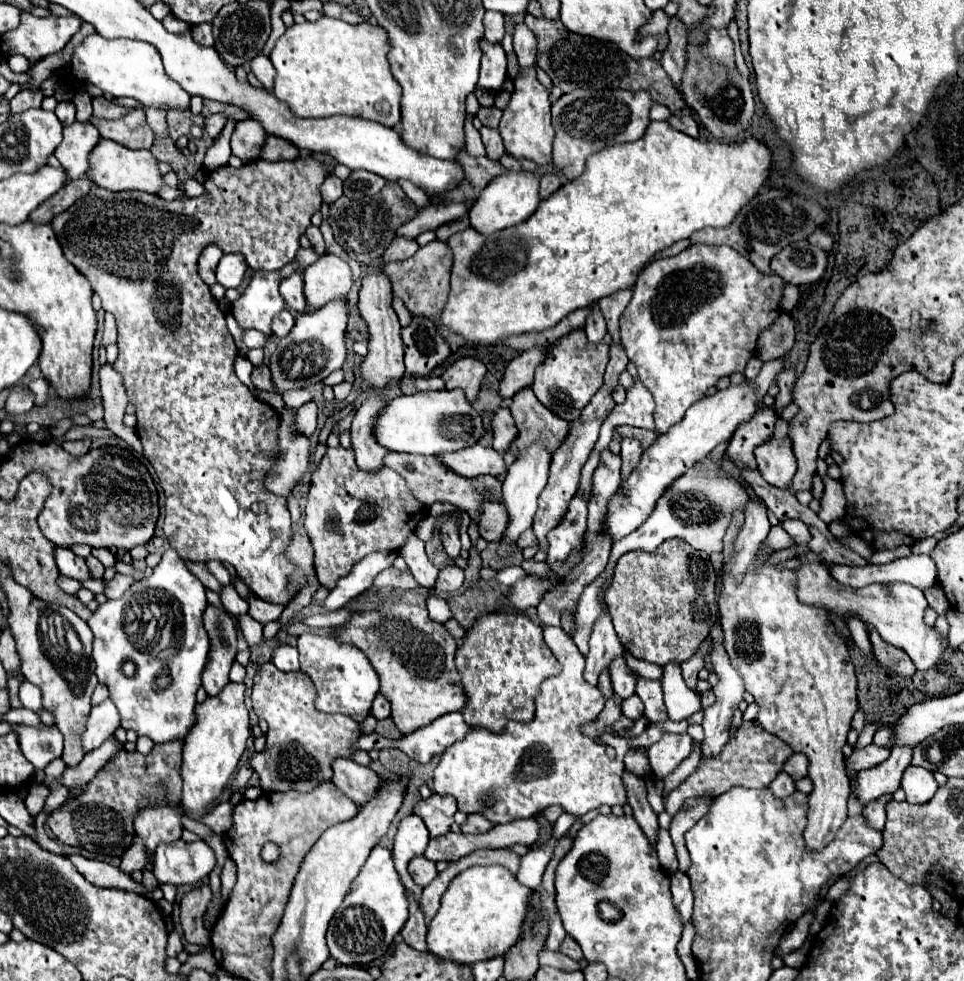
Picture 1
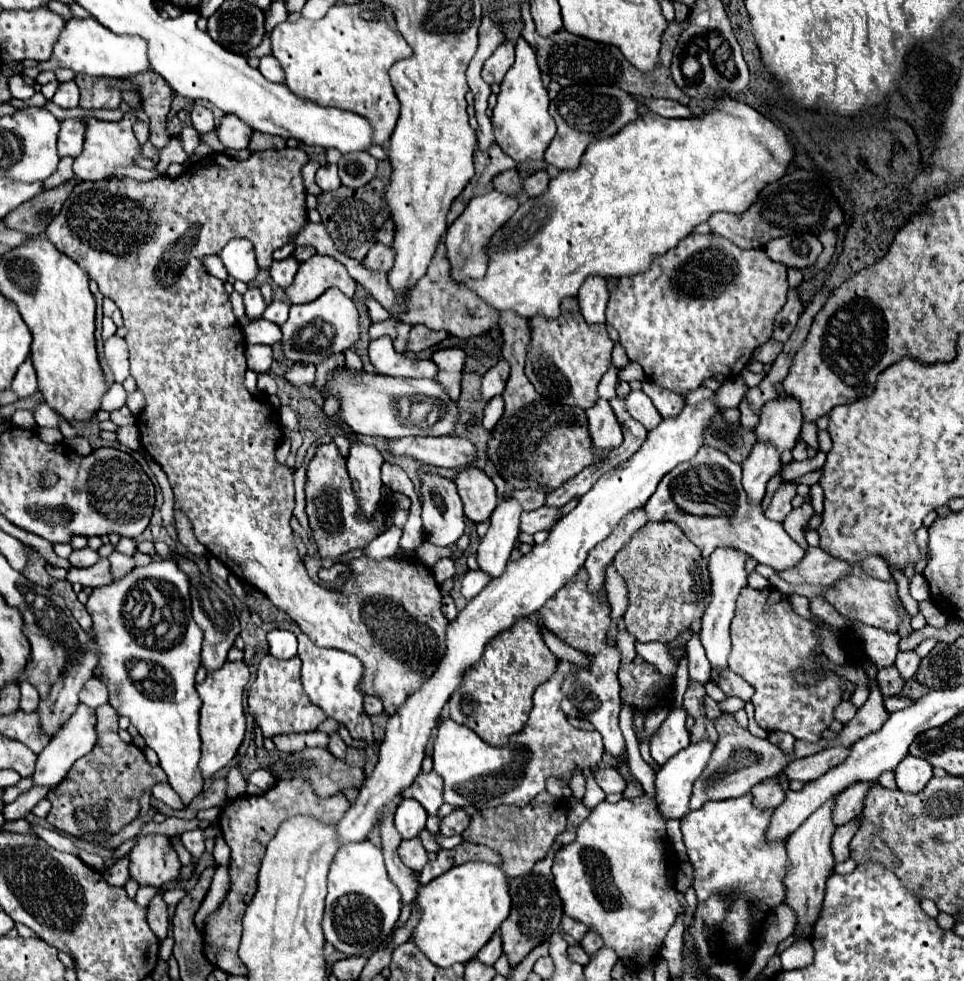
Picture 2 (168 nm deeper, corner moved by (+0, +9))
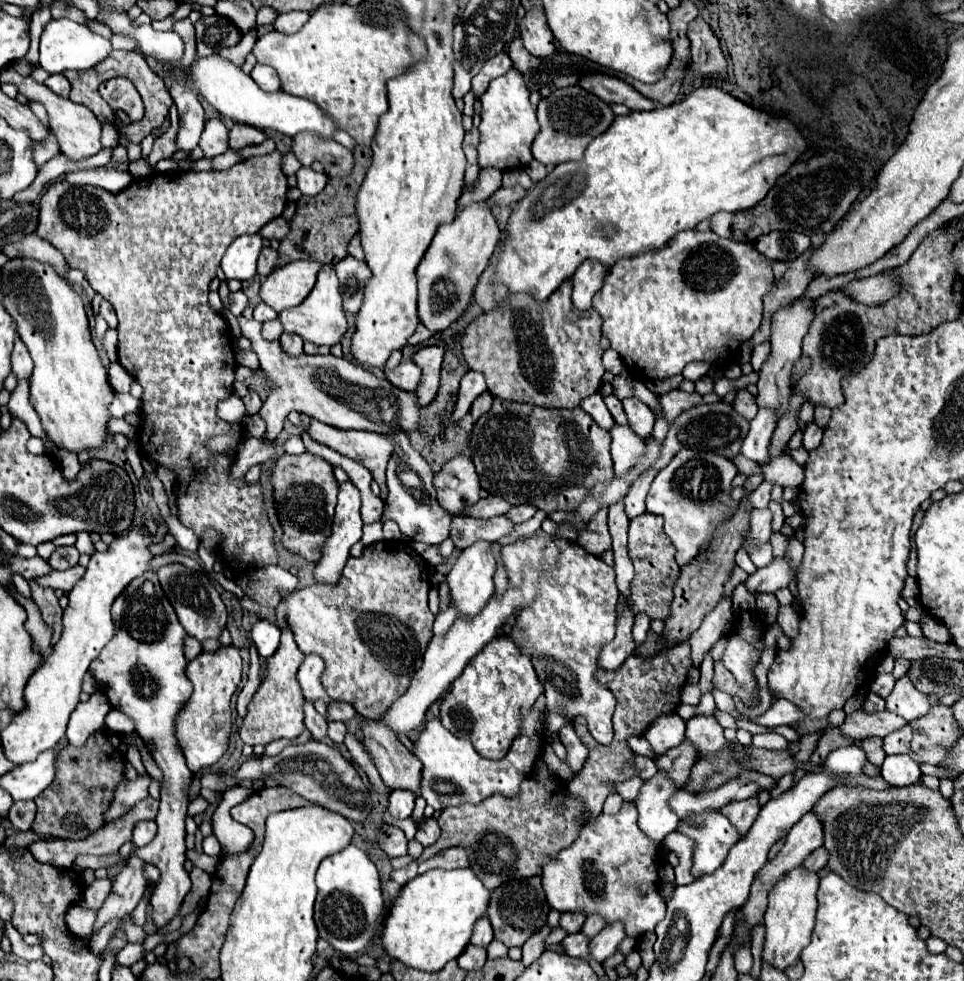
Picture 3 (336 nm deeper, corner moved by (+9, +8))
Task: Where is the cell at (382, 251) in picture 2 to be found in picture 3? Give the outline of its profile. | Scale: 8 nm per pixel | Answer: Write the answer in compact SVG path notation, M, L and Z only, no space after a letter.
M352 256L336 264L336 276L340 280L340 294L344 302L344 314L356 314L364 298L364 282L370 278L370 268Z

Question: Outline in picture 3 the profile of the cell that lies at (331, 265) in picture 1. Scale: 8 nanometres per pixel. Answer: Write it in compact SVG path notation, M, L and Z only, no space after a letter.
M296 260L276 268L260 286L260 298L276 312L300 304L312 290L320 262Z

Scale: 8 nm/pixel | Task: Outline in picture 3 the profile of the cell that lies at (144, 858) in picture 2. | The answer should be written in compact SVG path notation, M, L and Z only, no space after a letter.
M136 854L130 856L126 868L122 868L122 872L114 880L112 894L106 898L104 906L98 910L92 934L98 934L100 928L108 924L110 920L124 920L136 908L136 904L142 898L142 892L146 890L146 880L142 874L144 864L146 862L136 858Z

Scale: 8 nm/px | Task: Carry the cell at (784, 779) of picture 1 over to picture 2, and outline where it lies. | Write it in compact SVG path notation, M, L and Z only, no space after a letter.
M775 777L755 785L751 789L753 793L753 803L759 807L759 809L769 809L769 807L777 807L781 805L781 801L785 801L785 791L783 787L779 785L779 781Z

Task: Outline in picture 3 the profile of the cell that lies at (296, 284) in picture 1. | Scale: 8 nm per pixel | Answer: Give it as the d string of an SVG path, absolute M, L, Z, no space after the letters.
M264 246L260 252L260 258L258 258L258 274L262 278L266 278L276 268L276 262L278 262L278 252L270 246Z

